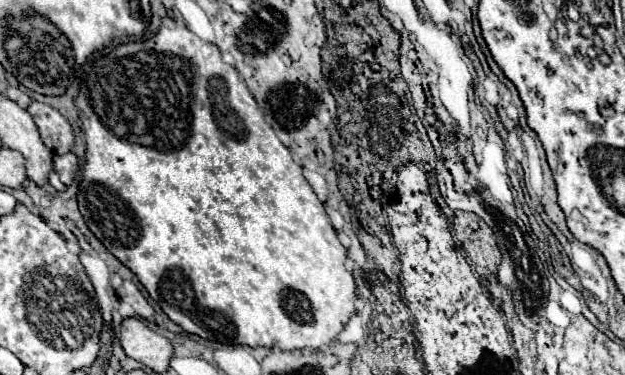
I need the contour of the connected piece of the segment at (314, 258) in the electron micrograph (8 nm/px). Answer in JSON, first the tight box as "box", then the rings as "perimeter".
{"box":[75,17,357,351],"perimeter":[[[165,17],[161,31],[153,37],[153,41],[119,45],[107,57],[93,61],[91,73],[83,81],[75,103],[81,113],[81,129],[87,139],[87,161],[83,165],[83,179],[77,195],[85,223],[107,247],[107,251],[139,277],[151,299],[159,303],[171,321],[181,325],[187,333],[225,345],[241,343],[249,347],[277,347],[281,351],[295,351],[305,347],[321,349],[337,339],[347,321],[355,315],[357,299],[353,275],[345,269],[347,249],[337,239],[323,203],[303,177],[303,167],[293,161],[291,151],[277,139],[275,131],[267,125],[253,95],[249,93],[247,83],[233,65],[221,59],[221,51],[213,43],[199,39],[183,23]]]}

